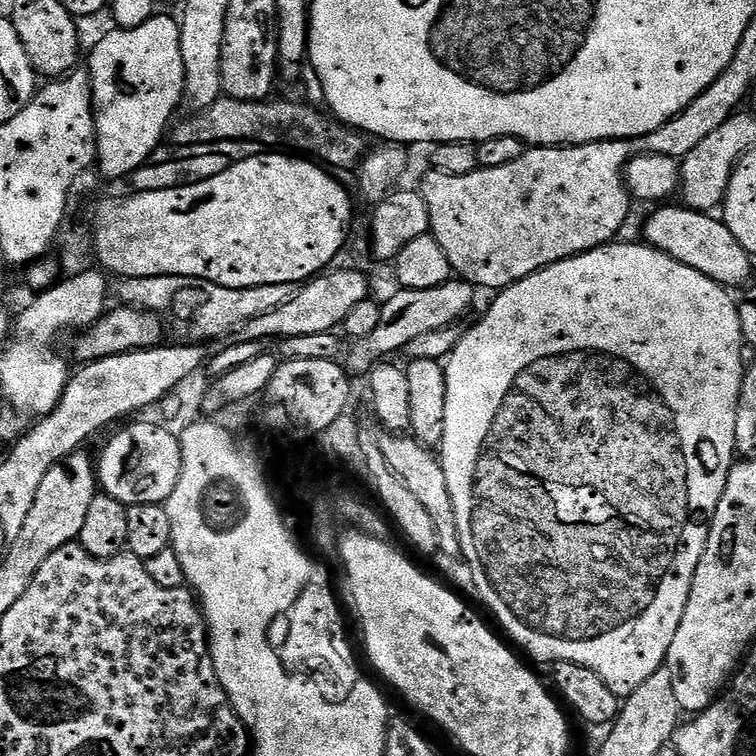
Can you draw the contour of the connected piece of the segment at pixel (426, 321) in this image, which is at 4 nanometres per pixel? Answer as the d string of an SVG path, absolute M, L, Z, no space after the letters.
M463 278L447 280L442 286L434 286L430 290L410 290L400 288L380 304L380 317L374 334L366 334L366 338L358 338L346 348L346 368L353 377L367 377L368 373L381 363L391 352L399 353L410 342L410 338L418 338L418 334L430 334L430 330L449 328L451 324L463 321L463 316L472 308L473 285Z

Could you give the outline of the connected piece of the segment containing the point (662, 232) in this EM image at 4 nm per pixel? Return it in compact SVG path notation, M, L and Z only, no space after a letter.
M668 206L657 207L660 209L644 224L643 239L650 247L657 248L662 254L690 266L690 270L698 270L698 274L706 274L706 278L724 285L729 290L736 290L739 284L744 286L752 280L753 257L748 255L742 242L738 242L738 238L730 234L723 219L716 217L715 220L715 215L695 212L693 208L664 207Z

